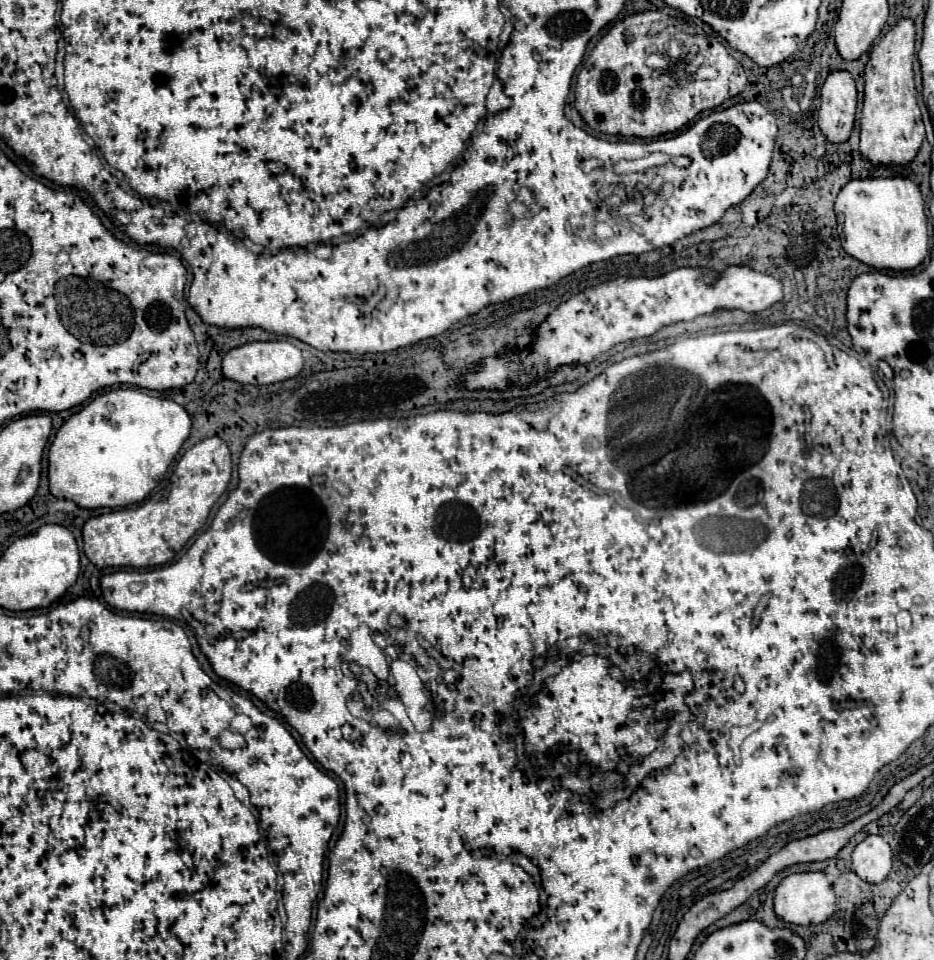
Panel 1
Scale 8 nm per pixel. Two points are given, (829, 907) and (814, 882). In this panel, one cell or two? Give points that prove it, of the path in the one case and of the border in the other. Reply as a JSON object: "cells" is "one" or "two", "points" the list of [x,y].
{"cells":"one","points":[[821,897]]}

